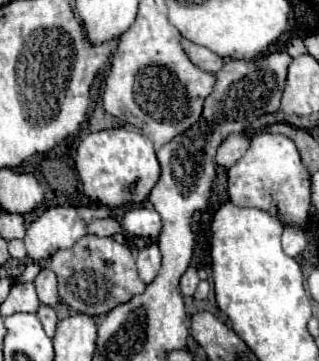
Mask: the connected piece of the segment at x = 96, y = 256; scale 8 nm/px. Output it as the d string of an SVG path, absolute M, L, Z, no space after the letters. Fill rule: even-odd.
M84 236L72 248L58 250L58 254L54 254L48 260L48 266L54 270L58 278L60 300L66 302L76 312L90 316L106 314L114 306L128 302L136 294L142 294L142 290L146 288L146 284L138 276L136 260L128 250L128 246L118 244L112 238ZM96 278L98 278L98 294L96 294Z

